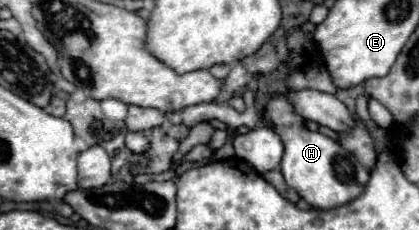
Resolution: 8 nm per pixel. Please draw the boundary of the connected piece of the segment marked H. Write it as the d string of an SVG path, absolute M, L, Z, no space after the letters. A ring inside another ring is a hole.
M275 95L265 105L265 117L275 123L275 131L281 135L285 143L285 155L281 161L281 171L285 175L285 181L289 187L293 187L311 207L315 209L335 209L343 203L349 203L357 199L363 193L363 187L367 185L371 171L367 167L361 167L359 159L349 153L349 165L347 165L347 151L331 137L325 137L323 133L309 131L301 123L301 117L293 113L291 103L285 95Z

